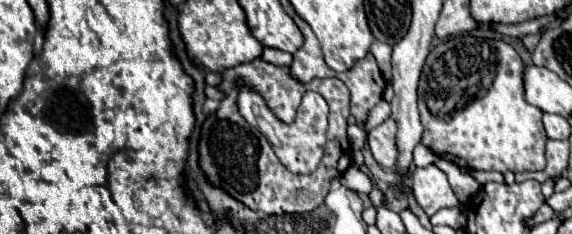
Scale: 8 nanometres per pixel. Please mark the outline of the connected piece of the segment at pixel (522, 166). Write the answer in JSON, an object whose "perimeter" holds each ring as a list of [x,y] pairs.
{"perimeter":[[[461,35],[433,47],[423,65],[419,81],[419,115],[425,129],[421,143],[437,157],[459,167],[499,173],[543,171],[547,143],[547,133],[543,129],[543,111],[525,101],[523,71],[525,65],[519,53],[509,43],[499,39]]]}

